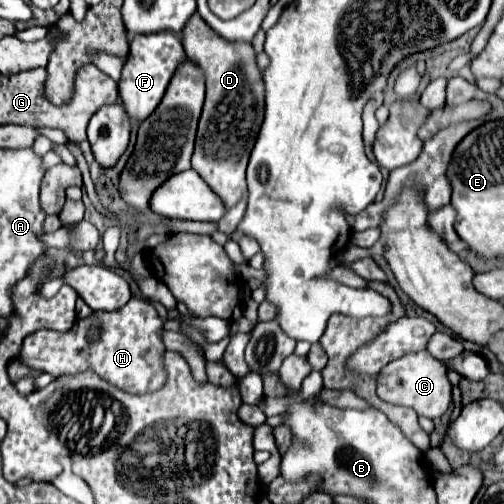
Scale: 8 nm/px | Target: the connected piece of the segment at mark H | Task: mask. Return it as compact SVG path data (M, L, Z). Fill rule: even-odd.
M131 298L119 310L113 310L113 312L99 310L87 316L87 320L75 320L73 328L67 332L37 330L25 336L25 346L19 358L31 370L47 372L53 378L59 378L65 374L77 374L77 372L85 372L87 368L93 368L103 380L115 384L117 388L125 392L147 394L147 392L159 390L167 380L167 374L163 368L165 346L161 342L161 334L163 334L163 320L159 318L153 304L149 300ZM95 322L103 324L103 334L97 342L89 344L85 338L85 332Z

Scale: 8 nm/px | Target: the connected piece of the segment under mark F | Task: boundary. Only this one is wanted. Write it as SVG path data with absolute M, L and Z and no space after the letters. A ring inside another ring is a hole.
M173 32L143 34L131 40L129 56L119 80L119 98L123 106L127 106L127 116L131 116L131 120L145 120L157 108L173 72L183 62L181 58L185 58L185 50L179 36Z

